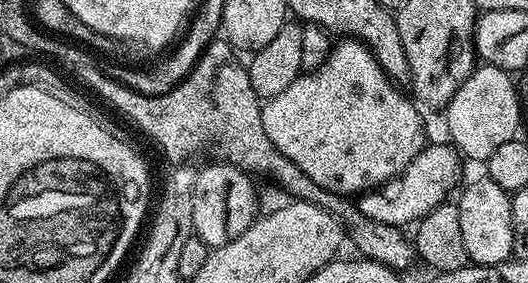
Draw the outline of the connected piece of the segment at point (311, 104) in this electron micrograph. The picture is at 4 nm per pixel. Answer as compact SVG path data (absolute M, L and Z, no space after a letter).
M344 37L333 46L332 52L328 54L328 59L321 67L313 71L304 71L294 81L290 81L290 85L287 89L282 89L282 93L278 93L278 97L267 100L261 106L262 125L266 129L266 137L270 137L270 141L278 149L278 153L282 153L291 163L298 165L298 169L302 169L302 173L306 173L306 177L310 177L310 181L314 181L314 185L332 191L336 195L359 197L365 191L372 191L376 187L381 187L386 181L398 177L404 172L406 165L410 165L414 161L414 157L418 157L418 153L426 146L424 123L420 120L419 113L416 112L417 104L407 94L404 96L400 91L403 90L389 79L388 74L382 69L382 65L378 65L374 53L365 43Z

